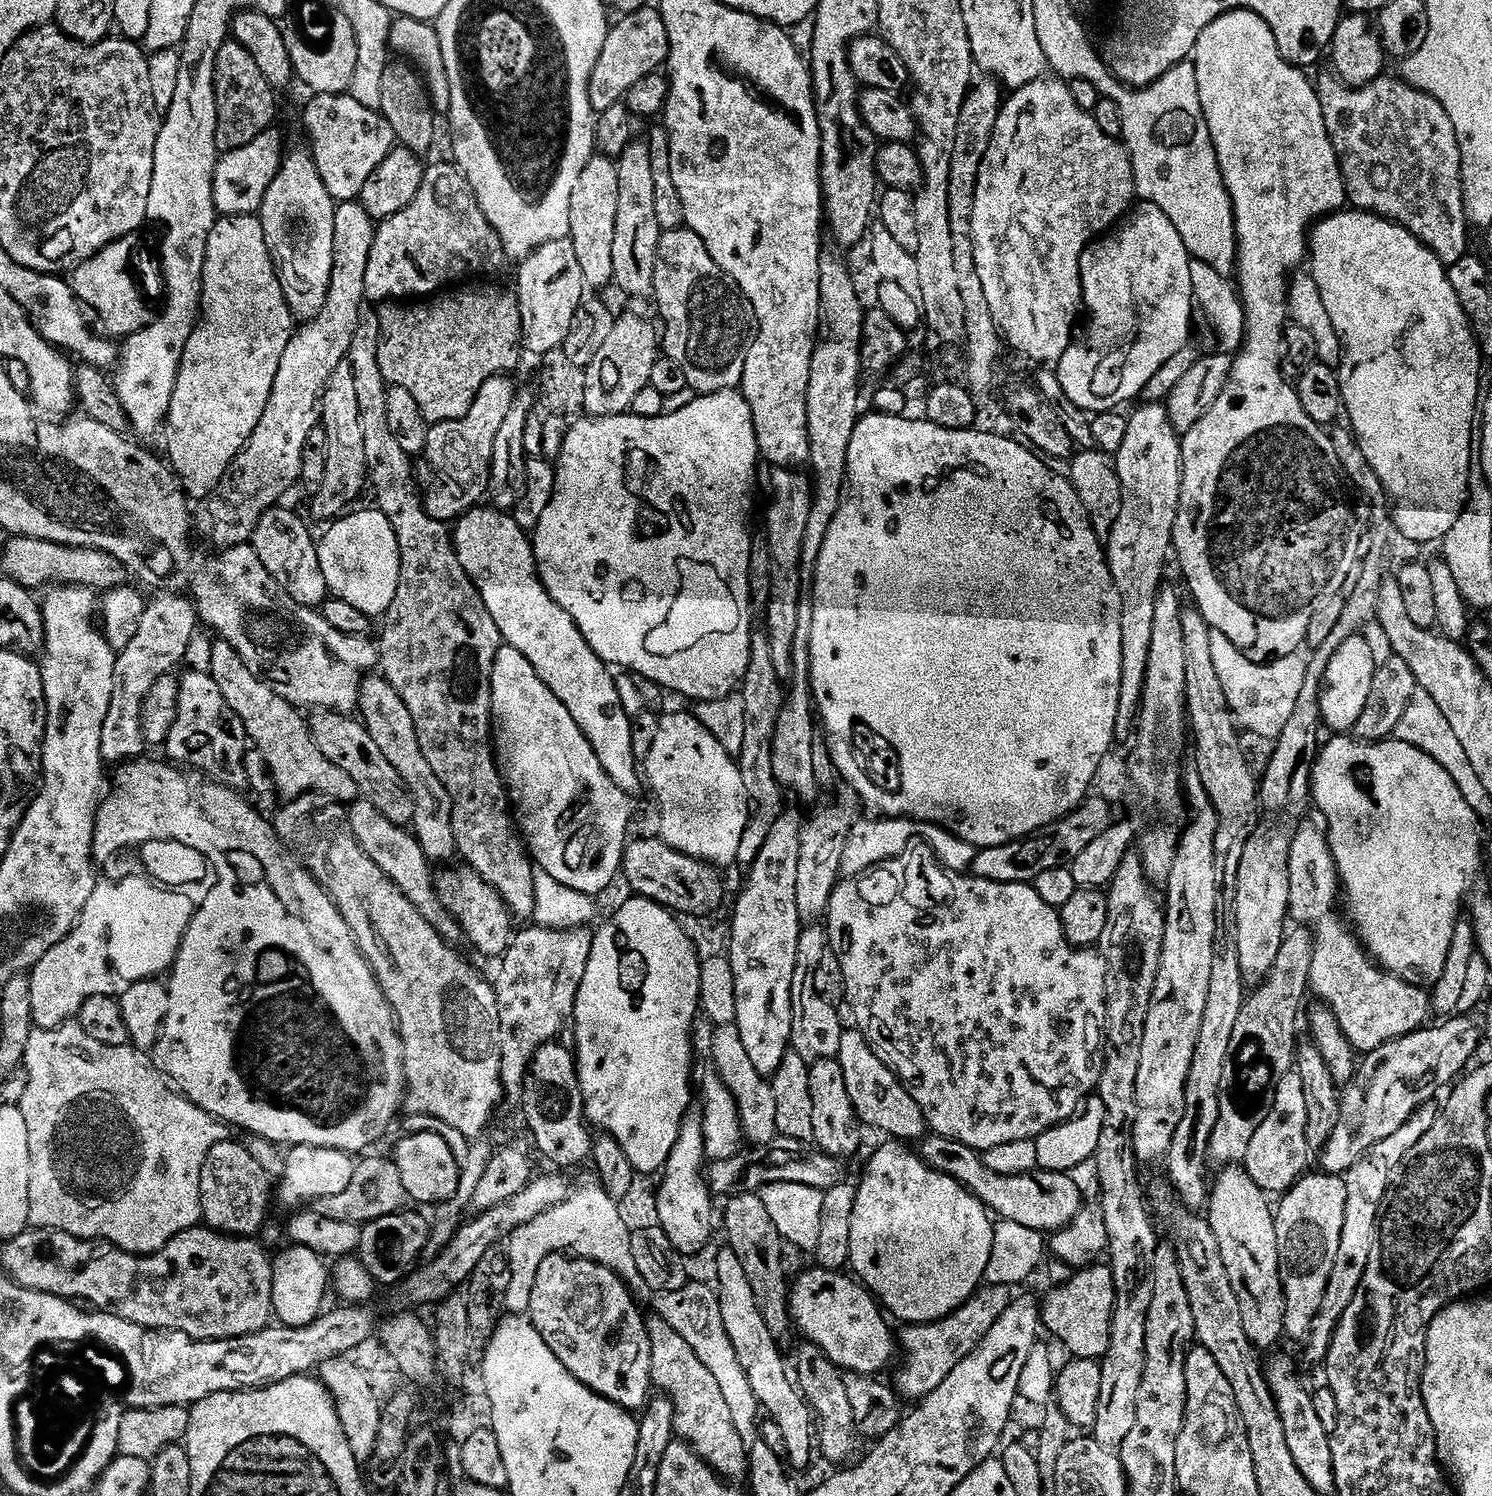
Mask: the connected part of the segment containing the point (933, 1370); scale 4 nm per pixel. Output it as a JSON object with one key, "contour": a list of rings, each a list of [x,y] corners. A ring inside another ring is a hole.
{"contour":[[[1006,1284],[984,1286],[977,1290],[966,1304],[963,1304],[958,1310],[954,1310],[950,1315],[943,1316],[940,1320],[929,1324],[914,1324],[905,1327],[903,1329],[905,1332],[899,1333],[898,1336],[902,1356],[904,1352],[904,1361],[901,1362],[900,1369],[896,1372],[896,1381],[894,1381],[897,1393],[905,1401],[919,1402],[926,1399],[934,1390],[938,1390],[938,1386],[942,1386],[942,1382],[946,1382],[950,1370],[954,1370],[954,1366],[958,1366],[958,1362],[962,1362],[962,1358],[970,1355],[980,1345],[982,1338],[986,1338],[986,1334],[990,1334],[994,1322],[998,1322],[998,1318],[1002,1318],[1002,1314],[1006,1314],[1006,1306],[1010,1306],[1013,1295],[1013,1289]]]}

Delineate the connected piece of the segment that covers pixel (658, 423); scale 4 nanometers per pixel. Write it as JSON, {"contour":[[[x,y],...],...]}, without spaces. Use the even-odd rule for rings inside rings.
{"contour":[[[727,388],[721,392],[697,395],[696,400],[682,410],[662,416],[593,416],[571,425],[564,440],[564,448],[556,468],[556,492],[550,506],[542,510],[542,518],[531,533],[532,553],[536,556],[536,573],[544,589],[574,618],[586,642],[604,660],[605,664],[620,670],[631,670],[637,677],[645,676],[652,684],[661,684],[691,702],[717,700],[733,695],[739,689],[746,666],[750,666],[752,645],[752,591],[750,590],[750,554],[752,553],[752,495],[756,492],[756,463],[761,463],[758,438],[755,436],[754,418],[743,391]],[[643,512],[660,512],[664,529],[657,536],[639,536],[636,527]]]}

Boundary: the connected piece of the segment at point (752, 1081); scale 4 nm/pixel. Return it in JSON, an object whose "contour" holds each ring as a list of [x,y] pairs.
{"contour":[[[736,1023],[715,1025],[712,1032],[712,1060],[716,1063],[714,1072],[729,1088],[730,1094],[736,1099],[740,1124],[744,1130],[747,1143],[752,1146],[771,1144],[778,1136],[776,1131],[776,1099],[772,1093],[772,1085],[754,1068],[750,1062],[750,1054],[746,1054],[746,1045],[742,1042],[742,1034]]]}

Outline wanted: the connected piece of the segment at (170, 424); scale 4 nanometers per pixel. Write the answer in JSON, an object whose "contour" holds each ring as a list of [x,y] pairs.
{"contour":[[[255,215],[250,216],[220,216],[217,219],[214,230],[210,234],[210,242],[206,246],[206,266],[204,267],[204,302],[202,315],[196,329],[192,331],[192,337],[184,358],[180,363],[180,373],[176,379],[174,398],[170,404],[166,421],[166,433],[168,432],[168,456],[171,467],[174,469],[185,493],[193,501],[200,502],[216,491],[223,476],[228,474],[232,463],[236,461],[236,455],[248,445],[249,438],[254,434],[262,414],[266,410],[266,402],[270,402],[270,394],[274,390],[274,378],[278,378],[278,366],[282,362],[282,354],[286,354],[286,346],[292,340],[294,331],[294,317],[290,306],[284,297],[284,288],[280,284],[280,274],[276,270],[276,264],[272,260],[270,250],[266,246],[266,234],[262,230],[259,219]]]}

